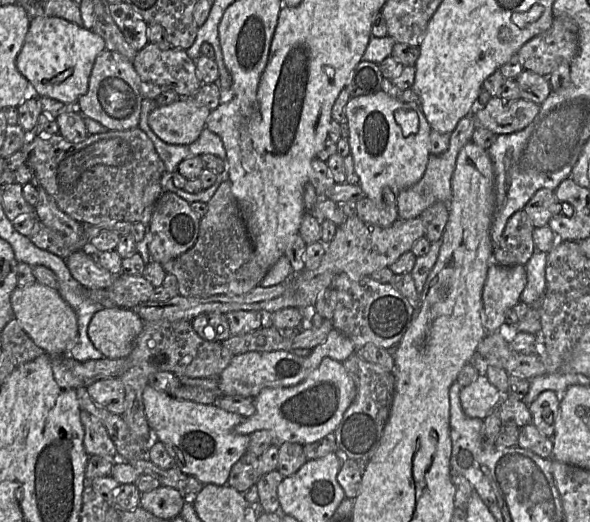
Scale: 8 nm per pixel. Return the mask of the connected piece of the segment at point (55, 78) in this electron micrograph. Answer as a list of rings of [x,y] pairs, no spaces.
[[[39,16],[30,20],[16,67],[31,83],[38,97],[71,105],[87,92],[94,62],[105,49],[104,39],[94,31],[63,18]]]

